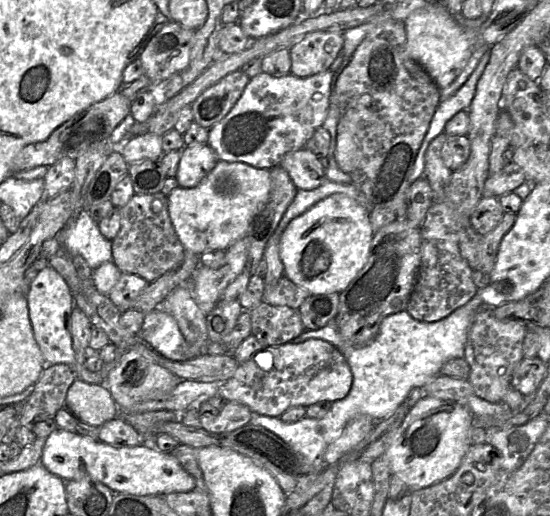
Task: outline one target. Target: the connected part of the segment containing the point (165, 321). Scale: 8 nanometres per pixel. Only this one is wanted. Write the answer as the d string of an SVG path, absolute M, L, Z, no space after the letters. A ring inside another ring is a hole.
M160 306L145 313L143 325L140 333L138 334L153 349L158 351L165 358L172 361L185 361L196 357L195 352L190 351L190 347L180 331L180 328L174 317Z

